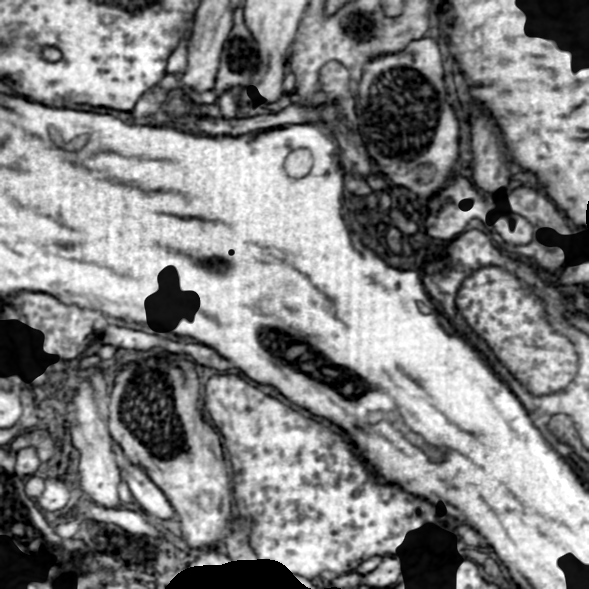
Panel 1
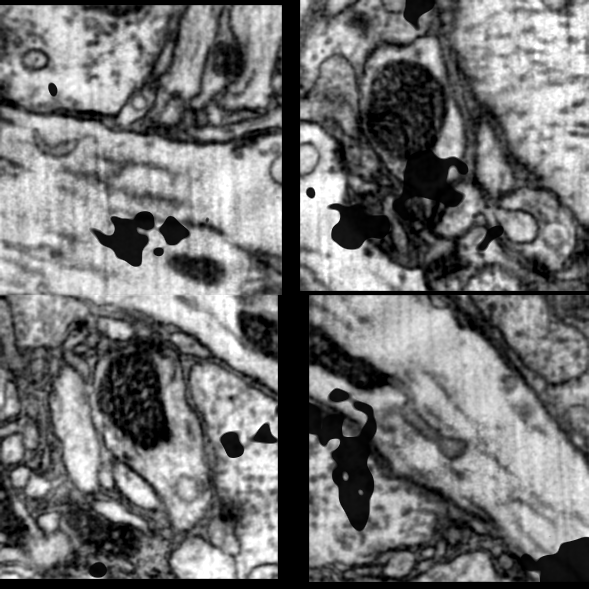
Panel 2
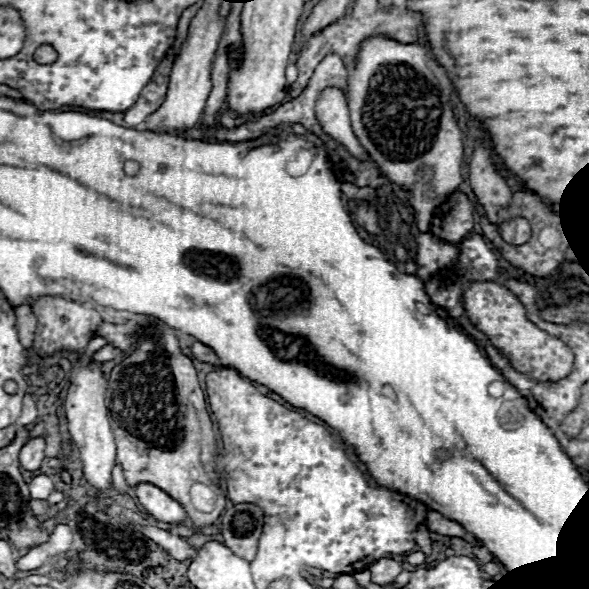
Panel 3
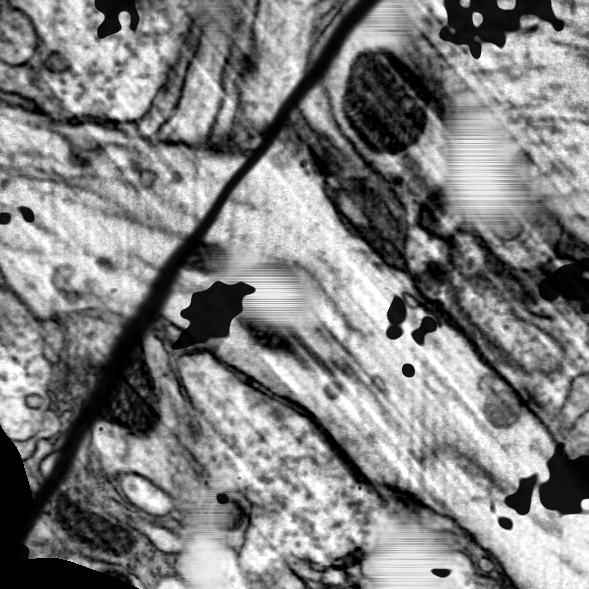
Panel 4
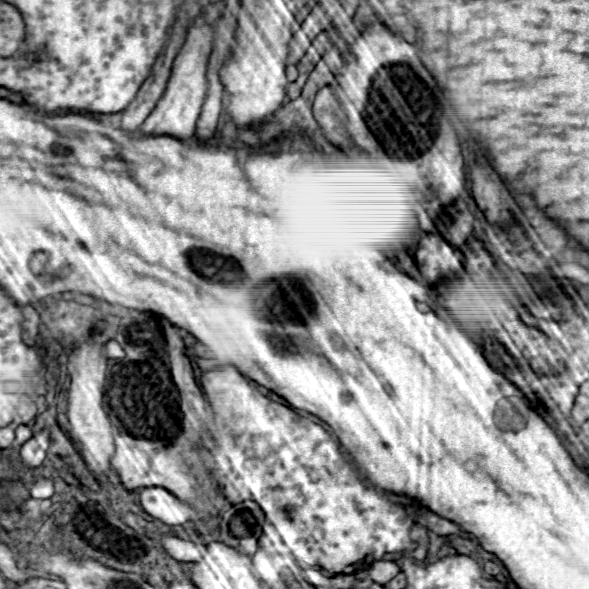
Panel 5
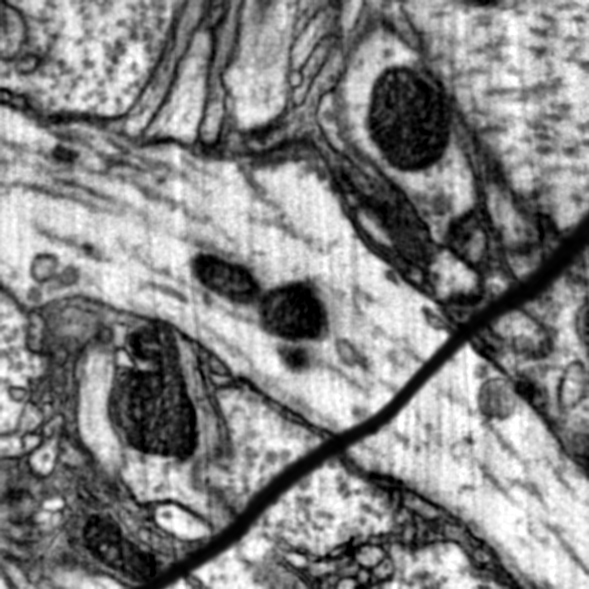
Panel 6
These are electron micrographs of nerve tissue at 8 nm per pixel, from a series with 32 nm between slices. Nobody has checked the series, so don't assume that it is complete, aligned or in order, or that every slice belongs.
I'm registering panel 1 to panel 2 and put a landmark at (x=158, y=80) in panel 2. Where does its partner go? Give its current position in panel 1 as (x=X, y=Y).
(x=171, y=75)

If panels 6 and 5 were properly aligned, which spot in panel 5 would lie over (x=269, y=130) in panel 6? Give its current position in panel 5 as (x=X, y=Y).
(x=265, y=125)

